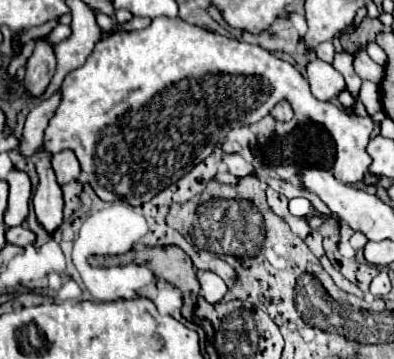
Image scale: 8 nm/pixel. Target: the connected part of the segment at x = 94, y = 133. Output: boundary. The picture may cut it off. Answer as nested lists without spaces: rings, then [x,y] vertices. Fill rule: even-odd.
[[[155,17],[143,31],[107,33],[97,41],[85,65],[73,69],[63,79],[59,93],[63,93],[63,101],[45,129],[43,143],[47,145],[47,153],[71,149],[77,155],[89,185],[103,201],[125,201],[133,207],[151,201],[157,193],[199,165],[207,157],[207,143],[219,143],[229,131],[231,121],[257,123],[281,99],[291,103],[297,116],[325,125],[325,129],[333,135],[337,149],[333,173],[337,181],[355,185],[363,181],[363,175],[371,165],[371,157],[365,151],[373,131],[371,115],[351,117],[333,103],[317,101],[309,91],[307,79],[287,61],[281,61],[259,45],[239,43],[203,27],[185,23],[179,17]]]

